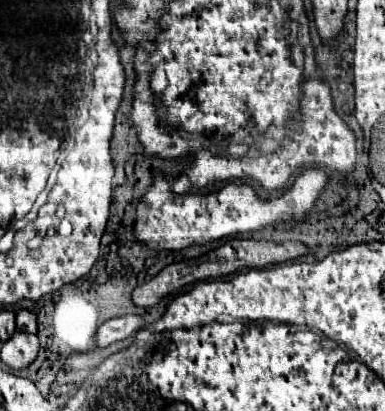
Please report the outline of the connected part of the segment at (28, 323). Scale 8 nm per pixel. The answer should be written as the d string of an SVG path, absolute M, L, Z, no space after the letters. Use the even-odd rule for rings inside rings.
M19 309L17 311L17 331L37 333L37 319L35 319L33 311L29 311L29 309Z

